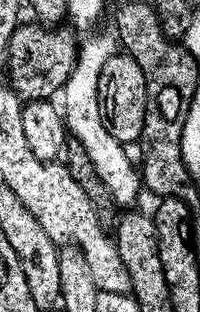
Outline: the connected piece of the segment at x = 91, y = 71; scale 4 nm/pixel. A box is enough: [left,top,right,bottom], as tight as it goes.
[62,34,142,208]

